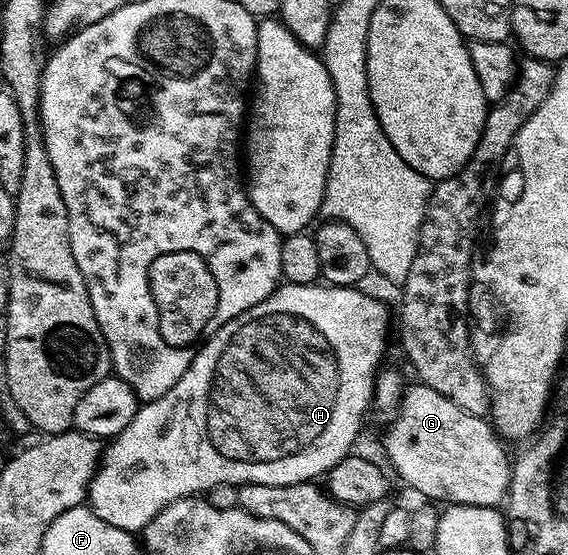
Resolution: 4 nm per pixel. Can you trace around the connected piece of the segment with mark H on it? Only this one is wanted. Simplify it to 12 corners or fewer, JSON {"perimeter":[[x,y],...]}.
{"perimeter":[[284,282],[110,440],[139,533],[326,476],[387,347],[359,287]]}

